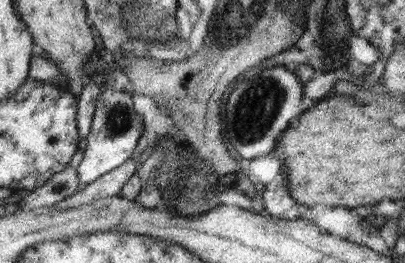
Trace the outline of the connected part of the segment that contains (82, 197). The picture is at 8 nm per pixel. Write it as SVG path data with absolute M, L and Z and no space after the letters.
M128 160L116 169L109 171L86 185L82 191L74 192L70 197L66 197L60 203L54 203L56 208L78 207L82 204L90 204L94 200L120 194L124 184L136 173L138 160Z

